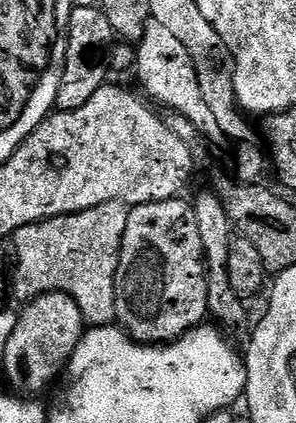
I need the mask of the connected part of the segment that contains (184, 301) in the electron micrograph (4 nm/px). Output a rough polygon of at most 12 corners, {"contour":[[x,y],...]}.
{"contour":[[185,197],[135,206],[114,312],[165,344],[208,318],[206,261]]}

